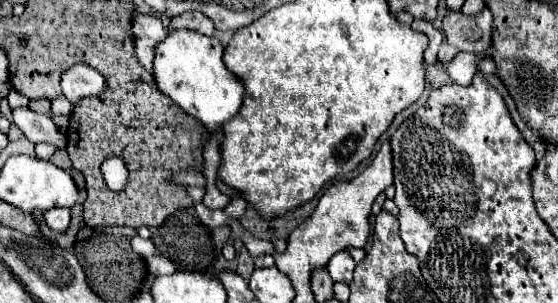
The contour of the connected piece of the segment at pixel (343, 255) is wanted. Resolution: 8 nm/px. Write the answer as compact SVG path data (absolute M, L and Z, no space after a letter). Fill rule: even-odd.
M338 252L338 254L334 254L330 258L326 270L330 272L330 276L332 276L334 282L350 284L352 274L354 274L354 266L356 266L356 262L352 260L352 256L348 252Z

